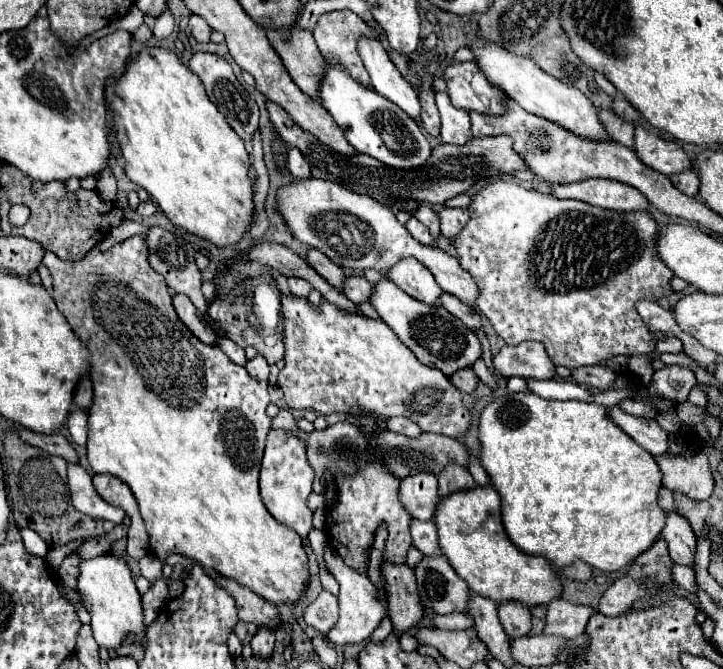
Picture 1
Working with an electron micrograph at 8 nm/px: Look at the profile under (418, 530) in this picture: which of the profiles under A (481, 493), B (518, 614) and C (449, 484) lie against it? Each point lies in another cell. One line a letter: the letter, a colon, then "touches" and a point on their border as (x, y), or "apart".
A: touches (437, 536)
B: apart
C: apart

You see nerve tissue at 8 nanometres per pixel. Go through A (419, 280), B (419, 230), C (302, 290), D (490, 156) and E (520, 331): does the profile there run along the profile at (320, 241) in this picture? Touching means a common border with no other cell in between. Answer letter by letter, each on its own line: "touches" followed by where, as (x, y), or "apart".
A: touches (421, 264)
B: touches (415, 238)
C: apart
D: touches (351, 189)
E: touches (471, 276)

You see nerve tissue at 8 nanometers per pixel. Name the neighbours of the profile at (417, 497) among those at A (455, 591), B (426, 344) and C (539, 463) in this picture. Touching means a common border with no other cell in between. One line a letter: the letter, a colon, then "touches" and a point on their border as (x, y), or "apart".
A: apart
B: apart
C: apart

